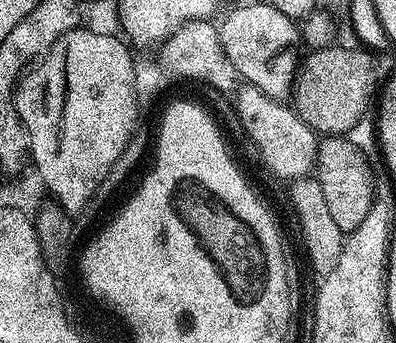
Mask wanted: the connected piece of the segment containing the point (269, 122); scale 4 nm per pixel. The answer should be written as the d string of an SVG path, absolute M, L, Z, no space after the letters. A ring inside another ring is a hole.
M243 82L233 93L235 116L241 127L247 131L249 139L255 143L263 164L284 182L306 177L315 167L317 133L304 122L294 107L286 108L286 103L266 96L257 86Z

